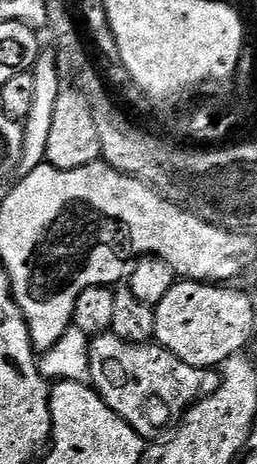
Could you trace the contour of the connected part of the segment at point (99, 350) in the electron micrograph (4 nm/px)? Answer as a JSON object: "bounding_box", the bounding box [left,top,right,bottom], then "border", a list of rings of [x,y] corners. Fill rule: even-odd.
{"bounding_box":[89,332,208,440],"border":[[[110,332],[98,334],[91,339],[89,368],[90,385],[101,396],[101,400],[105,400],[105,404],[109,404],[109,408],[113,408],[113,412],[117,412],[117,416],[125,419],[144,440],[158,439],[162,435],[159,434],[162,430],[170,431],[183,415],[204,397],[208,389],[207,370],[199,370],[195,366],[185,364],[164,346],[151,342],[126,342]]]}

